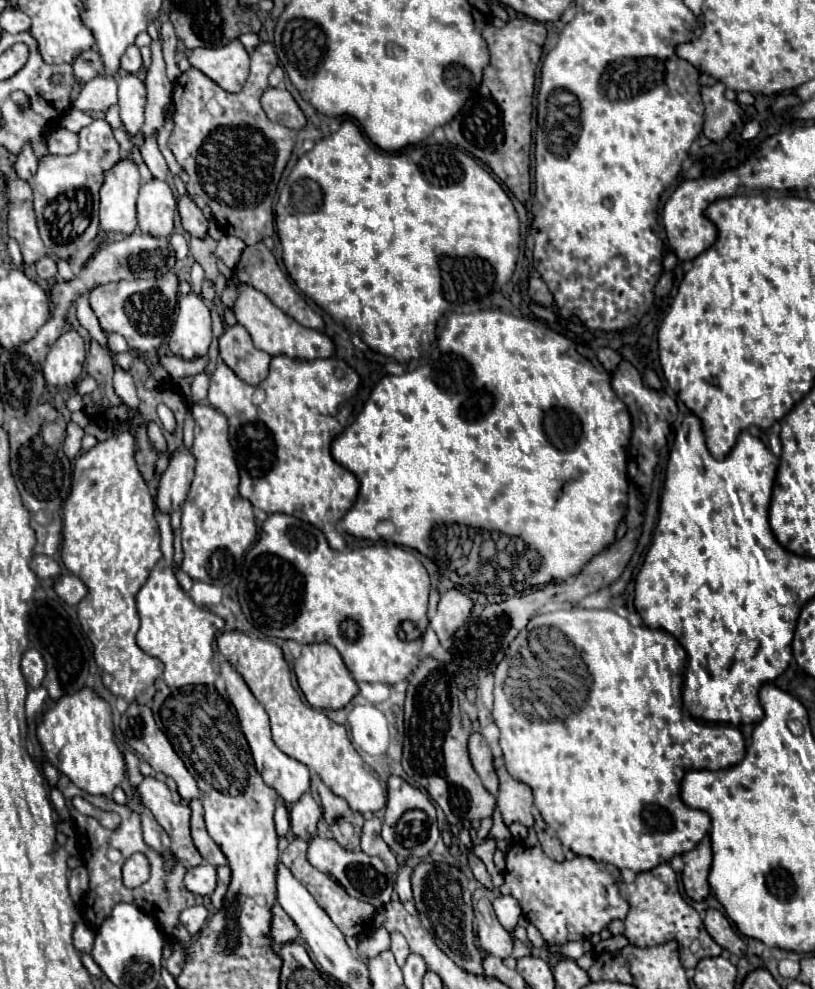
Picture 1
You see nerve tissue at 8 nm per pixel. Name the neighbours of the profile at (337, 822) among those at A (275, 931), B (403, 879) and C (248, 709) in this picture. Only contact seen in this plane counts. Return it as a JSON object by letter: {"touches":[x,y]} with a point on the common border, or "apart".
{"A":"apart","B":"apart","C":{"touches":[309,781]}}

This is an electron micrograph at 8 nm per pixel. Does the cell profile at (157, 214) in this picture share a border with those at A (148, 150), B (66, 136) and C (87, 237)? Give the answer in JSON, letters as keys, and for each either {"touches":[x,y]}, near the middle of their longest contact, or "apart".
{"A":{"touches":[160,179]},"B":"apart","C":"apart"}

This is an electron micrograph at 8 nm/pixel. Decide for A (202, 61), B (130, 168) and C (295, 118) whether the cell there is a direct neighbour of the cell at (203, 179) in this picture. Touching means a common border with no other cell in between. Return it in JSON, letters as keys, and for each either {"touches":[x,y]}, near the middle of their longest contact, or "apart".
{"A":{"touches":[220,85]},"B":"apart","C":{"touches":[269,117]}}

